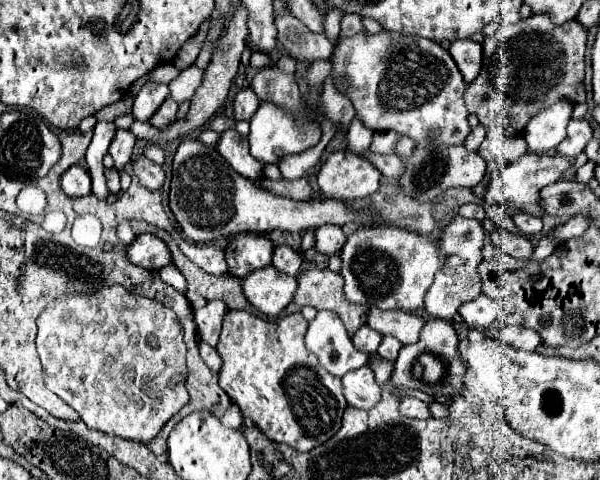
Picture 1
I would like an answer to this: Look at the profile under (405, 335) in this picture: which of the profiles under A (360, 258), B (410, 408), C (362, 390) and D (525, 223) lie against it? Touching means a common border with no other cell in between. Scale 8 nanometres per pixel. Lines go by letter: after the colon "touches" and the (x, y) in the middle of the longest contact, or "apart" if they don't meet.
A: touches (394, 309)
B: apart
C: apart
D: apart

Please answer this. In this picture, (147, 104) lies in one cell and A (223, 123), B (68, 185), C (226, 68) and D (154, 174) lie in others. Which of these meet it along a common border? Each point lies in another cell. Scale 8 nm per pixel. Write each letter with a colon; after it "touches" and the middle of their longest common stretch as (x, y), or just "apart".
A: apart
B: apart
C: touches (141, 121)
D: apart

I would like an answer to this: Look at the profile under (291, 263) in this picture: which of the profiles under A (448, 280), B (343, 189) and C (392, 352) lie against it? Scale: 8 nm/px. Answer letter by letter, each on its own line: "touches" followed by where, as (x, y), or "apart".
A: apart
B: apart
C: apart

